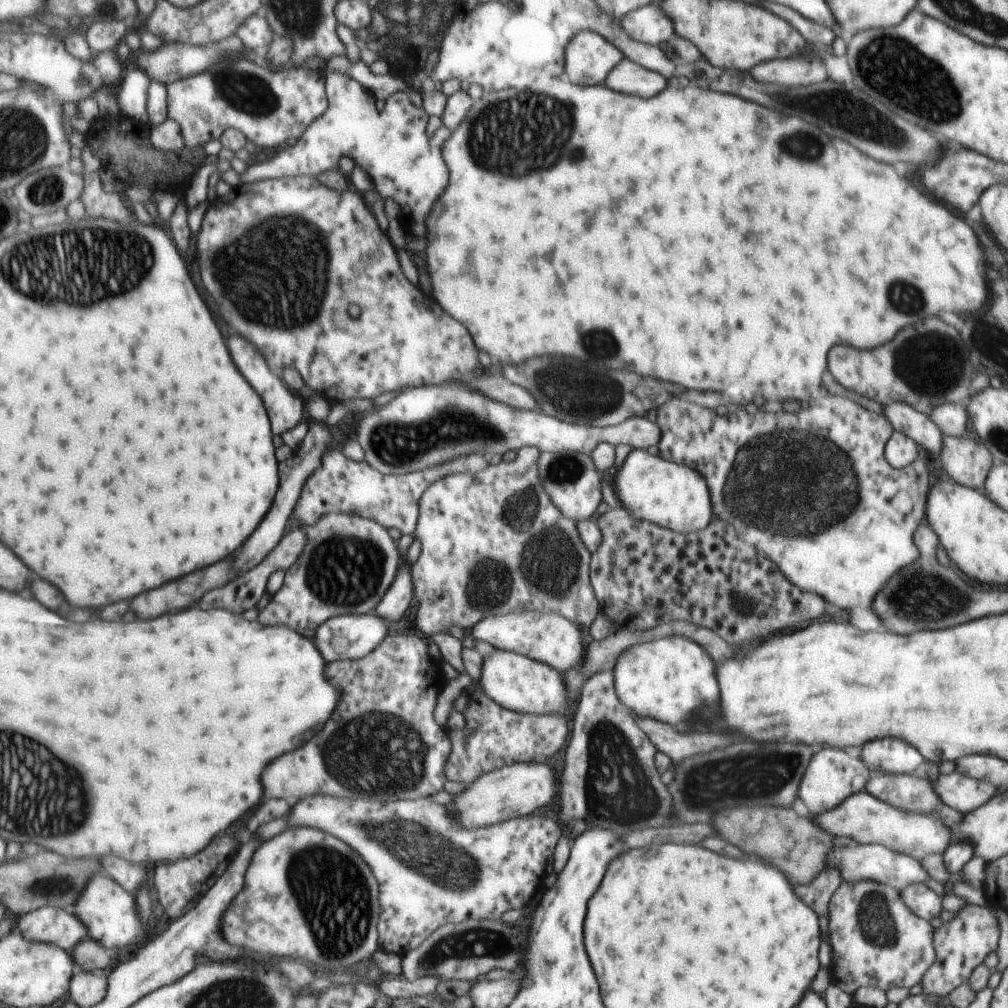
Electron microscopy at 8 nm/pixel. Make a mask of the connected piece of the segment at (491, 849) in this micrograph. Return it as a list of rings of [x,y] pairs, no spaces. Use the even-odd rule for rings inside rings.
[[[320,794],[296,800],[291,808],[288,828],[312,827],[338,837],[372,868],[380,884],[379,946],[384,952],[394,952],[400,957],[416,948],[439,926],[446,924],[446,920],[496,920],[508,910],[522,910],[532,900],[532,894],[542,891],[538,887],[542,882],[540,878],[544,876],[546,862],[550,862],[550,856],[554,854],[554,848],[562,836],[556,820],[540,814],[508,820],[490,828],[464,829],[453,820],[449,806],[436,804],[427,798],[381,803],[371,799],[349,799]]]

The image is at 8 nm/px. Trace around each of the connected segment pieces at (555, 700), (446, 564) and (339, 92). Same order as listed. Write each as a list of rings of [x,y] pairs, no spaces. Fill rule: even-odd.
[[[496,649],[494,653],[483,656],[479,683],[482,690],[502,708],[541,715],[562,712],[570,717],[576,697],[570,696],[565,689],[561,674],[546,663],[512,651]]]
[[[522,447],[518,450],[516,458],[512,462],[500,462],[496,466],[488,465],[478,472],[450,473],[435,480],[422,494],[419,500],[419,517],[412,536],[420,540],[420,556],[411,566],[411,579],[413,591],[418,600],[418,613],[416,614],[417,626],[424,634],[428,634],[429,640],[436,632],[443,631],[448,634],[456,634],[460,630],[470,629],[479,620],[490,615],[505,615],[514,611],[538,611],[544,613],[558,613],[566,620],[588,628],[600,611],[598,599],[591,585],[590,561],[591,552],[585,547],[577,531],[576,523],[567,519],[558,507],[550,500],[541,482],[537,471],[539,450],[534,447]]]
[[[327,71],[326,96],[328,108],[299,136],[297,143],[284,148],[270,160],[247,166],[240,175],[242,183],[282,177],[309,176],[328,169],[338,168],[342,157],[351,158],[362,166],[373,186],[384,200],[399,204],[408,219],[406,232],[424,236],[424,218],[434,202],[444,192],[449,172],[442,158],[441,146],[450,136],[444,125],[430,138],[426,134],[429,114],[410,103],[408,92],[395,92],[385,100],[382,112],[376,109],[374,96],[357,80],[349,76]]]

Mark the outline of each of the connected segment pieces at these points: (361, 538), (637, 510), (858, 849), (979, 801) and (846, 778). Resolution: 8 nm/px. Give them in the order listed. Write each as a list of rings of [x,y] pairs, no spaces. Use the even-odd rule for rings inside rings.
[[[330,513],[323,516],[318,524],[300,527],[307,534],[307,545],[303,554],[285,570],[281,588],[273,594],[271,601],[260,610],[258,622],[268,626],[288,626],[310,639],[322,623],[329,618],[344,615],[367,615],[374,612],[380,599],[389,590],[400,568],[400,552],[397,544],[388,535],[388,529],[366,517],[354,514]]]
[[[632,449],[624,464],[616,470],[611,486],[617,506],[626,509],[636,520],[676,531],[692,533],[702,530],[716,517],[710,500],[709,486],[699,472],[664,460],[646,449]]]
[[[850,842],[848,846],[833,846],[829,855],[825,858],[824,871],[837,869],[844,883],[854,884],[860,881],[872,881],[880,884],[889,884],[892,888],[901,889],[909,884],[924,883],[929,877],[927,871],[922,868],[918,859],[908,855],[894,852],[882,845],[861,845]]]
[[[957,771],[948,775],[940,774],[936,783],[931,782],[931,785],[944,804],[963,815],[980,808],[998,794],[998,788],[994,788],[994,784],[978,782]]]
[[[822,748],[816,752],[807,764],[804,778],[801,778],[798,796],[810,811],[810,814],[820,814],[836,808],[848,795],[864,791],[866,783],[872,777],[872,772],[862,762],[857,752],[842,752],[836,748]]]

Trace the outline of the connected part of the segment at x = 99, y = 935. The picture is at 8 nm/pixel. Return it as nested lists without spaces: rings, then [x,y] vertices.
[[[96,873],[85,884],[77,902],[73,904],[73,913],[83,922],[87,930],[87,938],[99,942],[105,949],[126,946],[130,942],[147,938],[144,922],[139,917],[130,891],[122,888],[117,881],[106,874]]]

